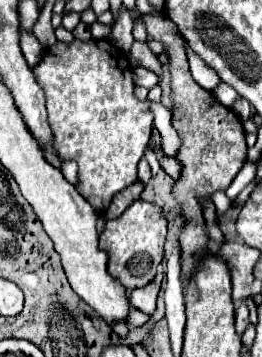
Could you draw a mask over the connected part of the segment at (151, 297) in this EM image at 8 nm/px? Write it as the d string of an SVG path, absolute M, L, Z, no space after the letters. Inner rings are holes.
M158 273L154 281L150 281L146 287L140 287L140 289L132 289L130 291L130 303L140 309L142 313L146 315L152 315L154 309L156 309L156 297L158 297L158 291L160 291L160 281L162 281L162 275Z

